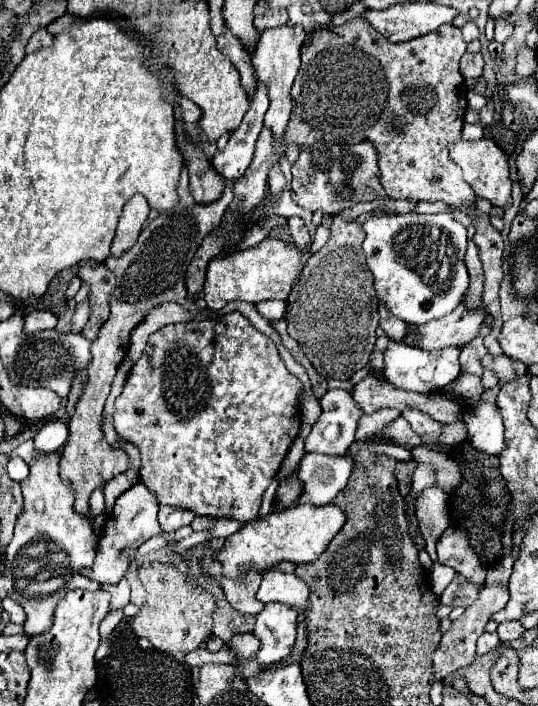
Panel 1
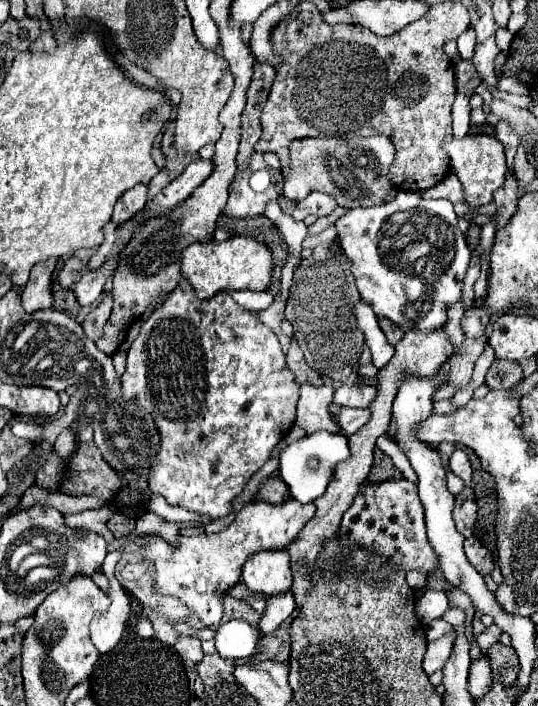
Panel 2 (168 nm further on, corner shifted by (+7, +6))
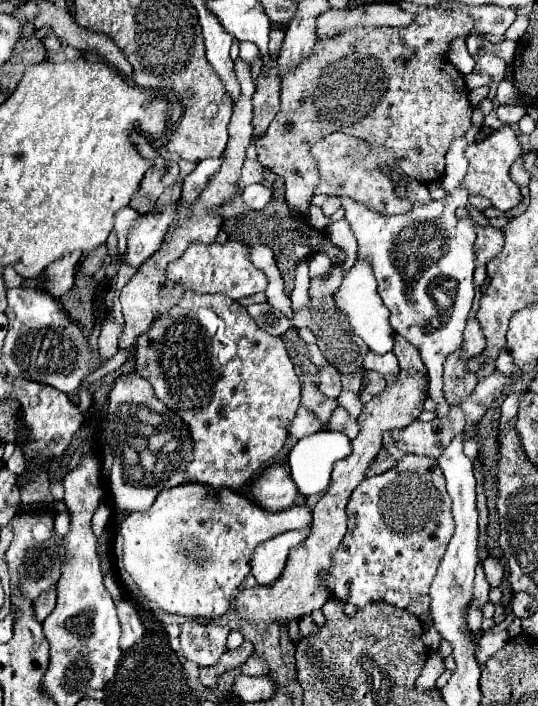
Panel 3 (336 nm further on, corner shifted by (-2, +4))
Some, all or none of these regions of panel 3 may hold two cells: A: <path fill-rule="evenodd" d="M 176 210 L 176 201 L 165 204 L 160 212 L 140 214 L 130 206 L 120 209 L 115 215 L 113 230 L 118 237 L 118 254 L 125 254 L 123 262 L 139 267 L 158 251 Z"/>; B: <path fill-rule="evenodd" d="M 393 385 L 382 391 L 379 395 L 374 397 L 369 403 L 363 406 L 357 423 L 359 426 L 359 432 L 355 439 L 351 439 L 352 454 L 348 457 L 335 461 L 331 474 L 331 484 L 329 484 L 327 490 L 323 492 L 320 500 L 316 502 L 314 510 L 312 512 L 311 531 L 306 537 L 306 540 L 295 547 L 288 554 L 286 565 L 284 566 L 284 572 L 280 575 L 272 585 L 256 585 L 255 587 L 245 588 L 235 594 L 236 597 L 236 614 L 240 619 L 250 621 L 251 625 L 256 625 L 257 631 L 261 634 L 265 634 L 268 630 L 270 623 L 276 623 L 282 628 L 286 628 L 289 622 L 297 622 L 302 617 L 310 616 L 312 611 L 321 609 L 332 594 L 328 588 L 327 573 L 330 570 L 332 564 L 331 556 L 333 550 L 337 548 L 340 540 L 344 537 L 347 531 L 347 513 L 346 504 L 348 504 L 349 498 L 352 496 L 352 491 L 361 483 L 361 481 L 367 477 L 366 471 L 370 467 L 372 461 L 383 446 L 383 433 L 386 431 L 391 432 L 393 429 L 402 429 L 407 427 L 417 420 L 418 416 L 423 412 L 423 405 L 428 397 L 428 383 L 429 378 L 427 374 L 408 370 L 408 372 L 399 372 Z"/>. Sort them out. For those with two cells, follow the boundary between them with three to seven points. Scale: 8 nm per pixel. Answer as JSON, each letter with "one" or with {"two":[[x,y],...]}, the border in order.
{"A":{"two":[[141,214],[127,230],[125,253]]},"B":"one"}

